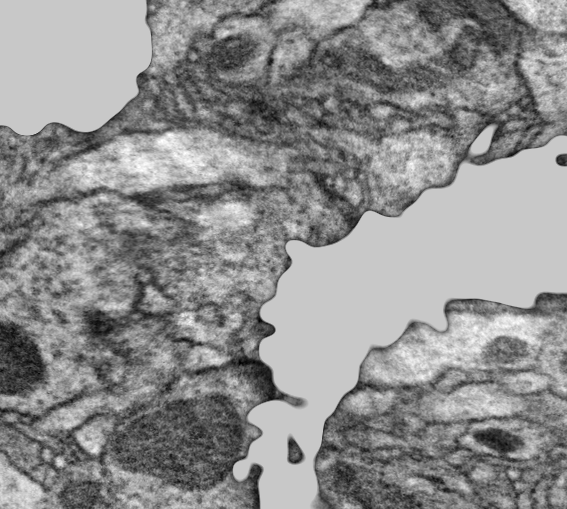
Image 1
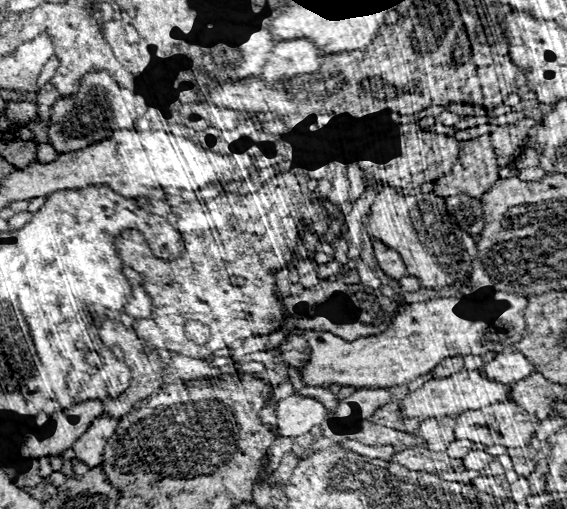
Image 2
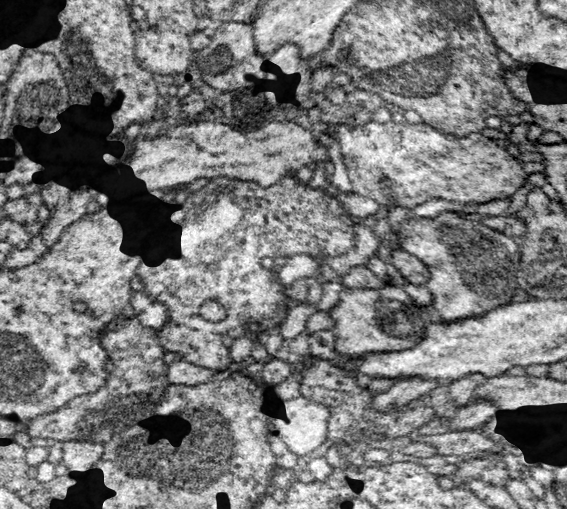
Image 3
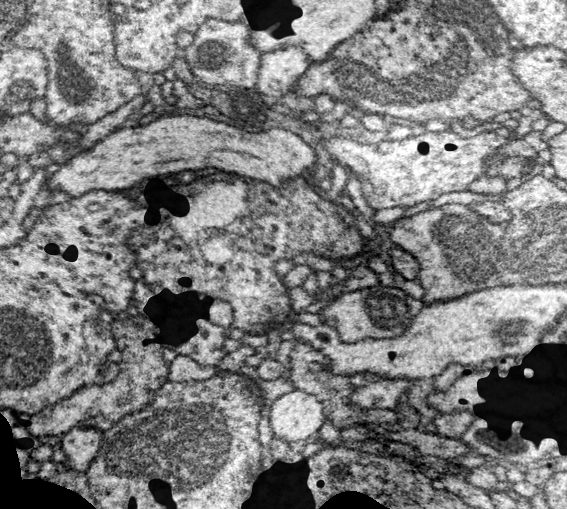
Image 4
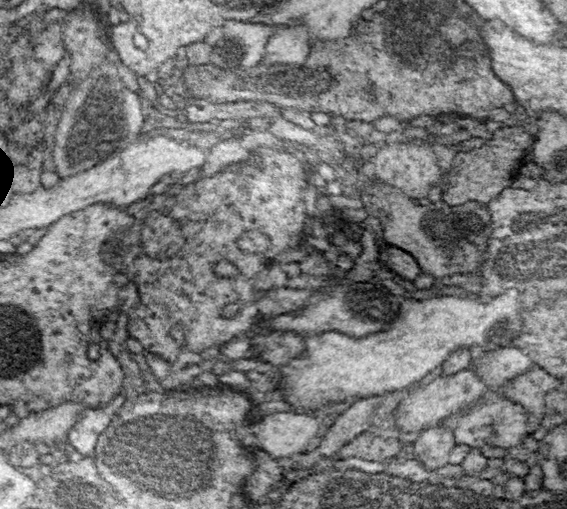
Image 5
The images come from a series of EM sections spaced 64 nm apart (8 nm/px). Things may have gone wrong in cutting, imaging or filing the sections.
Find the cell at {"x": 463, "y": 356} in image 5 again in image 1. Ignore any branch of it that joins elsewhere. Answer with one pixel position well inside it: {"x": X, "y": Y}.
{"x": 451, "y": 380}

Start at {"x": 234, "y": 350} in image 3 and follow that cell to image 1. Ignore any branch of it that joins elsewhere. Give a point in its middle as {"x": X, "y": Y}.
{"x": 245, "y": 350}

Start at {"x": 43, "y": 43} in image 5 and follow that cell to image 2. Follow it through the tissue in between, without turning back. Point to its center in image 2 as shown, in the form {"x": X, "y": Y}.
{"x": 17, "y": 73}

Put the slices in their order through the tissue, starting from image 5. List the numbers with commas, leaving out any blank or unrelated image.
5, 2, 1, 4, 3

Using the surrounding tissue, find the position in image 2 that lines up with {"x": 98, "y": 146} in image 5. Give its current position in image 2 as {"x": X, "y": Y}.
{"x": 92, "y": 130}

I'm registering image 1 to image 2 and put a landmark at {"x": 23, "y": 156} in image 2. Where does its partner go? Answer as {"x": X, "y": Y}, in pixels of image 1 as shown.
{"x": 10, "y": 165}

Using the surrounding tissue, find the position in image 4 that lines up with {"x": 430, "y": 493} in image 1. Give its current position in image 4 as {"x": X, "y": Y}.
{"x": 427, "y": 491}

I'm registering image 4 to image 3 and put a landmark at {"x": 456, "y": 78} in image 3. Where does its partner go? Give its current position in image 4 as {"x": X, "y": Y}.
{"x": 469, "y": 78}

